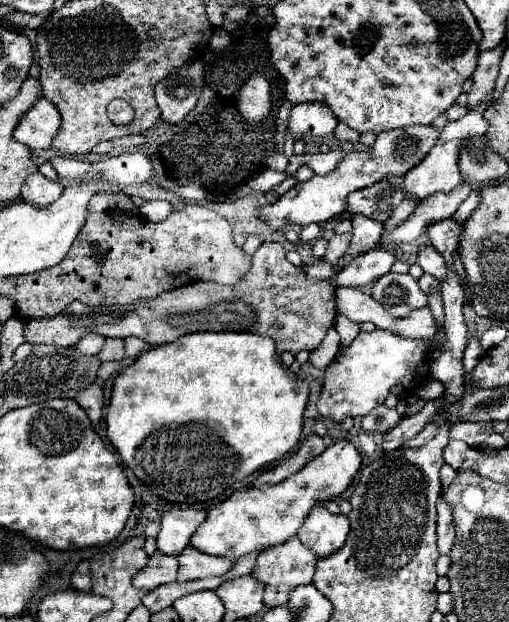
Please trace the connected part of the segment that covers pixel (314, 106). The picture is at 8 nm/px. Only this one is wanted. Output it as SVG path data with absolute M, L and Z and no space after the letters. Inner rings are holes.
M301 103L295 105L289 117L289 131L293 139L313 135L313 137L331 137L337 125L337 117L333 111L325 107L325 103Z

